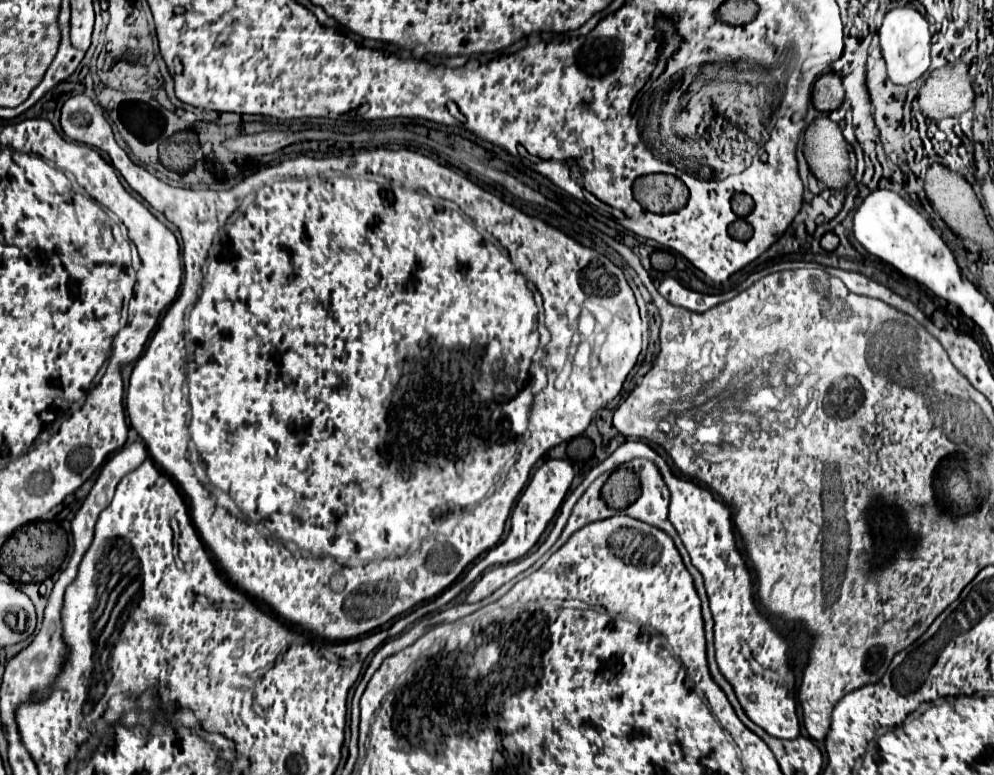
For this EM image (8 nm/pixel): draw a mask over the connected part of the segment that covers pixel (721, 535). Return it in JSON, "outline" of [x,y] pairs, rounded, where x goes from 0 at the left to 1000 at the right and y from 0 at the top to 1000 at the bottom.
{"outline":[[[629,569],[627,574],[621,577],[619,585],[615,585],[609,595],[605,595],[603,600],[598,601],[592,608],[593,610],[589,613],[585,626],[575,634],[574,637],[571,639],[572,641],[565,649],[566,653],[564,653],[563,657],[564,662],[562,662],[562,667],[560,667],[560,672],[558,672],[558,680],[556,680],[556,685],[552,688],[550,698],[548,698],[546,703],[542,703],[542,708],[540,708],[538,714],[534,714],[532,719],[526,719],[524,724],[516,724],[516,726],[502,729],[502,732],[496,732],[496,734],[488,737],[488,739],[484,742],[484,747],[480,747],[480,752],[476,755],[476,760],[472,763],[472,768],[470,768],[468,775],[470,775],[470,778],[480,778],[480,775],[492,770],[496,763],[500,763],[504,755],[508,755],[510,750],[514,750],[514,747],[520,745],[522,739],[526,739],[528,734],[532,734],[532,732],[534,732],[534,729],[536,729],[536,726],[538,726],[538,724],[540,724],[540,721],[560,698],[560,693],[562,693],[562,688],[565,688],[577,652],[593,626],[604,613],[609,610],[609,608],[621,605],[621,600],[631,597],[631,595],[635,595],[637,590],[651,590],[651,592],[655,592],[655,595],[663,603],[663,608],[665,608],[665,613],[667,613],[667,618],[669,618],[669,623],[671,623],[671,628],[673,628],[673,634],[675,634],[673,672],[677,675],[679,685],[683,688],[683,693],[685,693],[685,698],[687,698],[687,703],[689,703],[689,708],[691,708],[691,714],[693,714],[693,719],[695,719],[695,726],[697,726],[697,729],[703,734],[703,739],[707,742],[709,763],[711,763],[711,770],[713,770],[715,794],[717,794],[717,801],[719,801],[719,806],[717,806],[719,850],[721,850],[723,866],[725,866],[725,868],[731,874],[731,879],[735,881],[735,886],[737,886],[737,892],[739,892],[739,897],[741,897],[741,905],[745,907],[749,923],[752,923],[760,935],[764,935],[766,941],[770,941],[774,948],[778,948],[778,951],[782,951],[782,954],[800,954],[800,951],[804,951],[806,938],[804,938],[804,928],[802,928],[800,868],[798,868],[798,861],[796,861],[794,845],[792,845],[792,843],[794,843],[794,832],[792,832],[792,827],[786,822],[786,817],[780,812],[780,806],[778,806],[770,794],[766,794],[766,791],[762,788],[758,770],[759,765],[758,755],[756,755],[756,742],[754,742],[754,734],[752,734],[752,729],[749,729],[749,724],[747,724],[747,719],[745,719],[745,714],[741,711],[741,703],[739,703],[735,657],[733,657],[727,646],[721,646],[721,644],[717,641],[717,636],[715,636],[711,628],[705,628],[705,626],[701,626],[699,621],[695,621],[695,618],[691,618],[691,615],[681,615],[681,613],[677,613],[677,608],[673,605],[671,595],[669,595],[663,585],[659,585],[659,582],[657,582],[651,572],[647,572],[647,569]]]}

